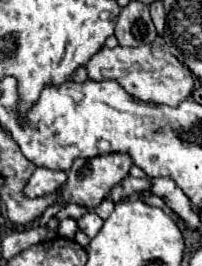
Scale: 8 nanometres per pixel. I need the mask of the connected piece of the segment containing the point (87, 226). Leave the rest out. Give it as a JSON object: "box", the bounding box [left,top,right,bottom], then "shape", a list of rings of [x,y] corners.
{"box":[78,212,104,238],"shape":[[[86,212],[86,214],[78,220],[78,228],[80,228],[88,238],[94,238],[94,236],[100,232],[102,224],[104,224],[104,220],[102,220],[96,212]]]}

